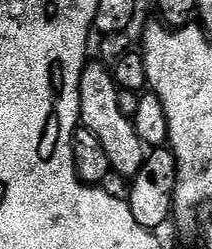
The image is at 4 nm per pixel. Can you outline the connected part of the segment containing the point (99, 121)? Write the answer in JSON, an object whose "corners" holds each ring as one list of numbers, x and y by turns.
{"corners":[[88,63,83,66,79,88,79,120,82,128,93,131,97,143,101,143,110,172,120,173,121,176,127,177,126,179,133,179,143,166,145,147,135,134,134,120,121,115,121,107,117,103,120,88,115,84,114,72,106,64,98,64]]}

